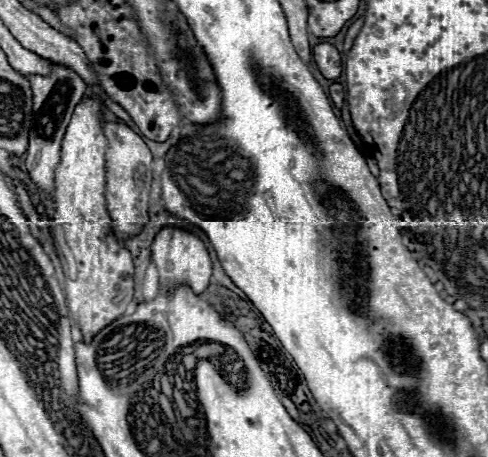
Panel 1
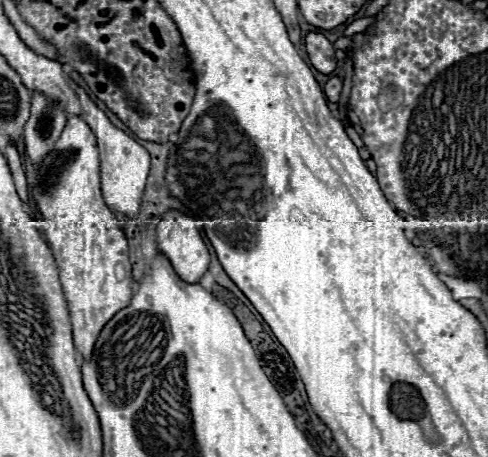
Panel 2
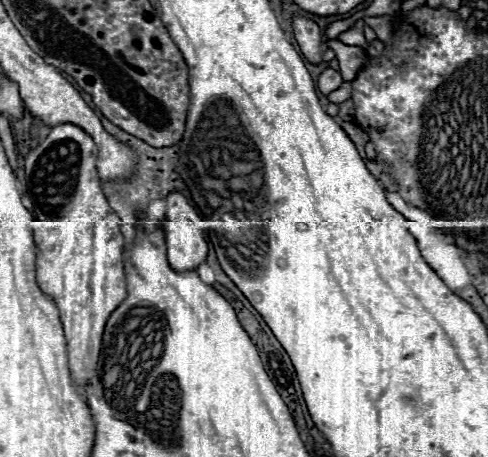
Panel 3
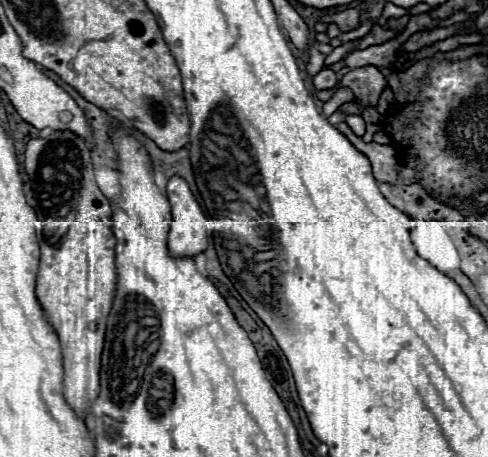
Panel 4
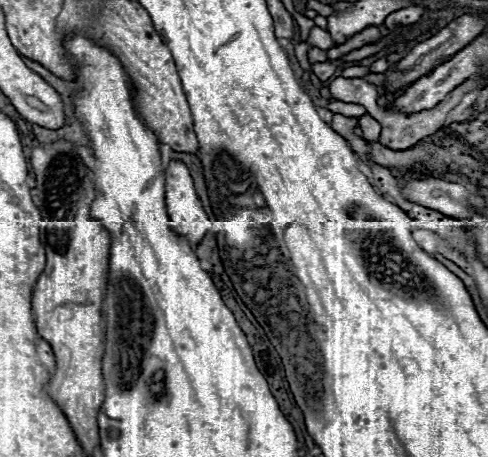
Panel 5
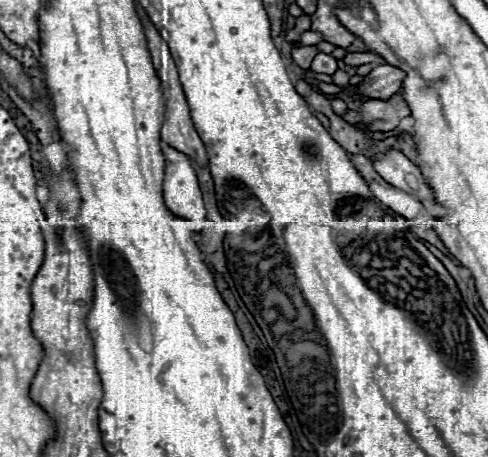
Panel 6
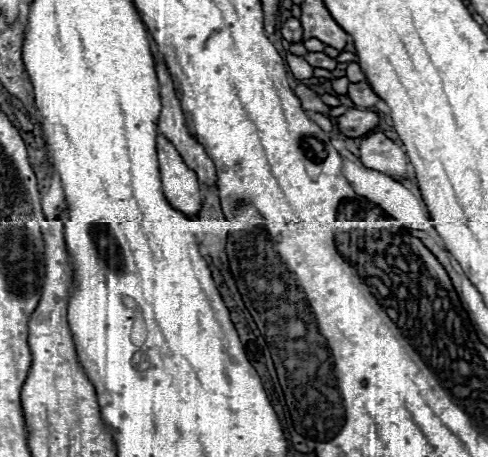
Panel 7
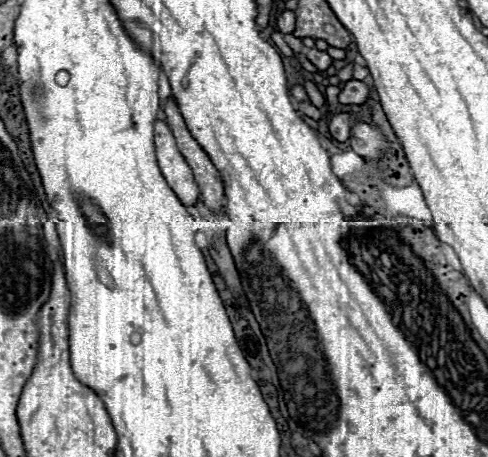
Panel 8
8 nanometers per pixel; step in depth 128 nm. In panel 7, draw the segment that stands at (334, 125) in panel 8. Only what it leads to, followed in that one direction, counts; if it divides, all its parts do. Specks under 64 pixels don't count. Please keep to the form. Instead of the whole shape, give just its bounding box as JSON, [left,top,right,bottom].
[336,108,378,138]

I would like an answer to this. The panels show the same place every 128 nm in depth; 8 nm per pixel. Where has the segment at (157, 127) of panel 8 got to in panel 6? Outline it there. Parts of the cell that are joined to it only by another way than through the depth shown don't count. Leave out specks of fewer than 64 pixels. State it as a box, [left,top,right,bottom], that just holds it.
[164,146,206,226]

